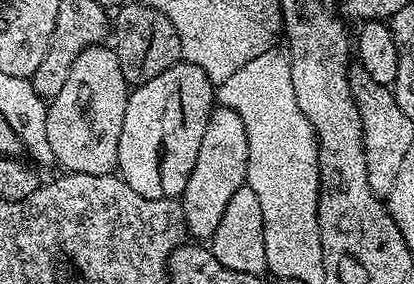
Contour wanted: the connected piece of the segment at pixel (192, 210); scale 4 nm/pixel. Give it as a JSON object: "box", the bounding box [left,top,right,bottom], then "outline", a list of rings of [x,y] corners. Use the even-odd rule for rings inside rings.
{"box":[181,105,249,240],"outline":[[[216,105],[209,116],[209,124],[205,124],[205,136],[201,136],[197,164],[193,164],[193,172],[181,195],[183,219],[192,239],[209,240],[213,232],[217,232],[217,224],[221,224],[221,212],[225,212],[233,192],[246,183],[248,164],[249,140],[245,136],[241,118],[227,106]]]}

